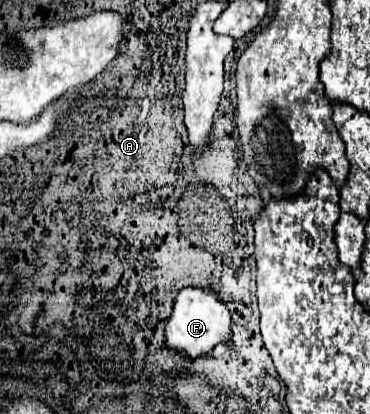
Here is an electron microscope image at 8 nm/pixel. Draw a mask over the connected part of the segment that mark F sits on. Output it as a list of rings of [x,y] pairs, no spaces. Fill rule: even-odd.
[[[184,288],[178,292],[172,316],[166,322],[166,346],[184,360],[196,360],[208,354],[216,344],[232,344],[230,312],[220,302],[220,298],[204,288]]]

